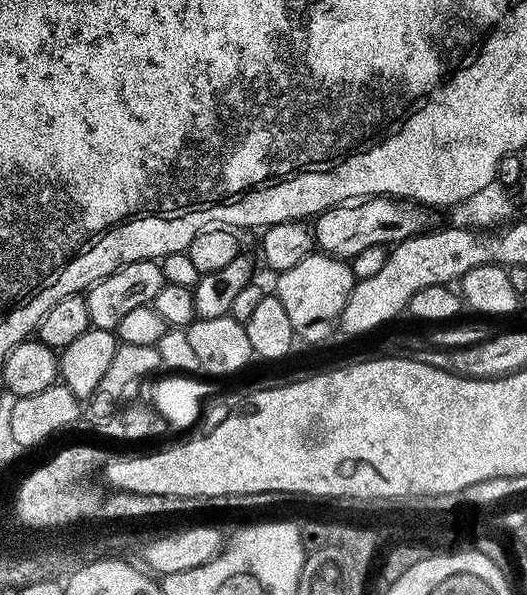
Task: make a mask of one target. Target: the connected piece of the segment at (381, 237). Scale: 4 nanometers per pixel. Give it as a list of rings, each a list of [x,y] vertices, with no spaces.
[[[370,196],[355,202],[336,204],[314,220],[314,244],[325,256],[351,262],[370,246],[395,246],[429,227],[429,209],[391,196]]]

